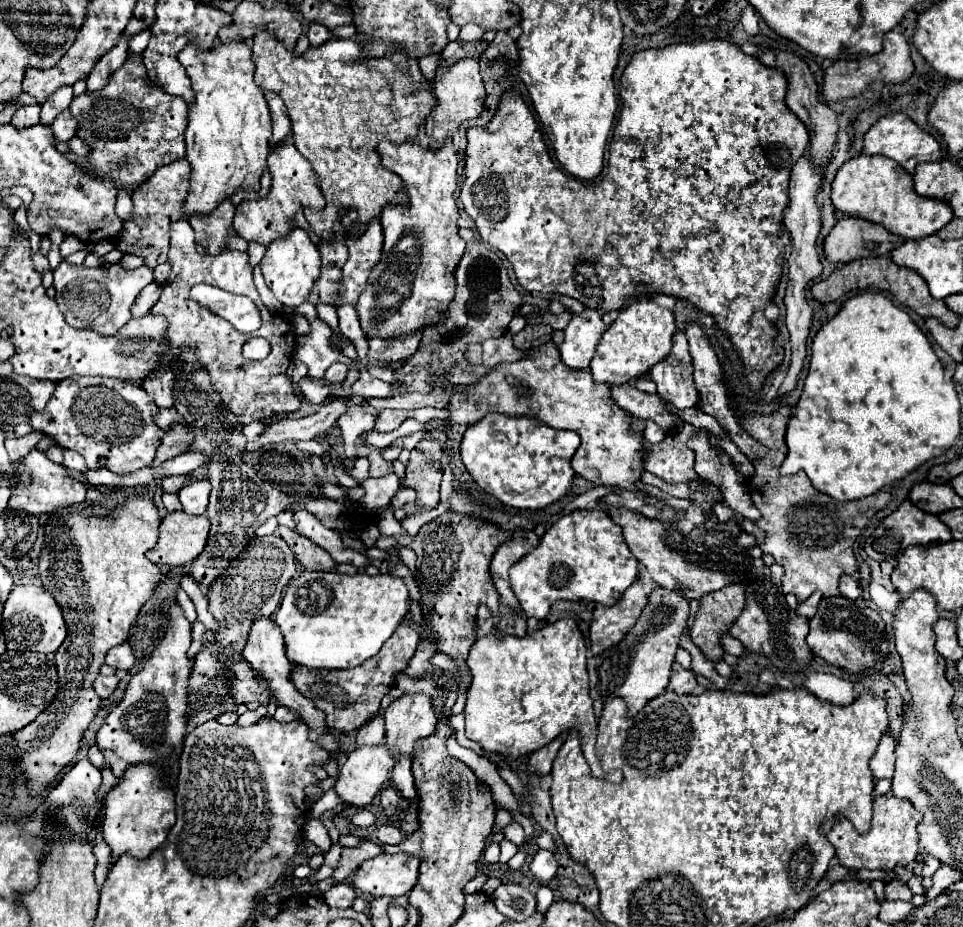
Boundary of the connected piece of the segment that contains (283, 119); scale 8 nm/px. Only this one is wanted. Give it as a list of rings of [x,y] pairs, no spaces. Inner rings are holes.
[[[268,91],[264,95],[266,95],[268,107],[270,107],[270,113],[272,113],[272,141],[270,141],[270,145],[276,145],[290,133],[290,119],[288,119],[288,113],[286,113],[286,107],[284,107],[280,95],[276,95],[272,91]]]

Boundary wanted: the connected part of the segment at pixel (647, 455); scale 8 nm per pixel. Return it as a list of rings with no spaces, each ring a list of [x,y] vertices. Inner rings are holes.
[[[690,423],[682,425],[682,431],[672,439],[664,439],[658,445],[644,445],[644,469],[664,479],[666,483],[690,483],[698,475],[694,471],[696,453],[688,447],[690,435],[706,435],[712,447],[720,447],[720,437],[712,435],[706,429],[696,429]]]

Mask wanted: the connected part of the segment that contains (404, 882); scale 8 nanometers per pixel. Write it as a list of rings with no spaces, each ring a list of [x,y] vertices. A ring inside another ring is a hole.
[[[380,853],[378,857],[364,861],[350,881],[372,897],[400,897],[408,895],[418,883],[418,867],[420,859],[406,853]]]

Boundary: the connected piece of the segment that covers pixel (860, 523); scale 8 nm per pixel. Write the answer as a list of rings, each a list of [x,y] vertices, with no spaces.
[[[780,405],[780,409],[770,415],[736,413],[736,417],[752,437],[756,437],[762,445],[770,449],[766,457],[752,461],[756,473],[750,479],[750,487],[754,491],[750,493],[750,497],[752,503],[762,511],[762,517],[756,521],[756,527],[766,533],[764,541],[758,543],[758,547],[762,549],[762,553],[770,553],[776,563],[784,567],[786,573],[782,577],[782,591],[794,593],[802,603],[814,591],[822,591],[824,597],[840,595],[838,577],[844,573],[852,575],[858,571],[858,561],[852,551],[854,539],[858,537],[860,527],[864,527],[878,509],[890,503],[890,493],[880,489],[878,493],[866,499],[842,503],[814,489],[802,470],[790,476],[780,475],[778,469],[786,457],[784,433],[790,413],[792,409],[788,405]]]

